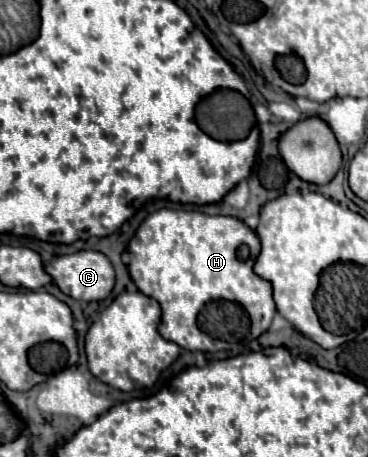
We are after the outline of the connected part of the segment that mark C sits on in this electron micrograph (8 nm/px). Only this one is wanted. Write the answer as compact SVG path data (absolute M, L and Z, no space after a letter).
M77 251L71 255L55 257L51 263L45 265L45 271L53 277L53 283L69 297L77 301L101 301L105 299L115 283L115 273L111 261L99 251Z

